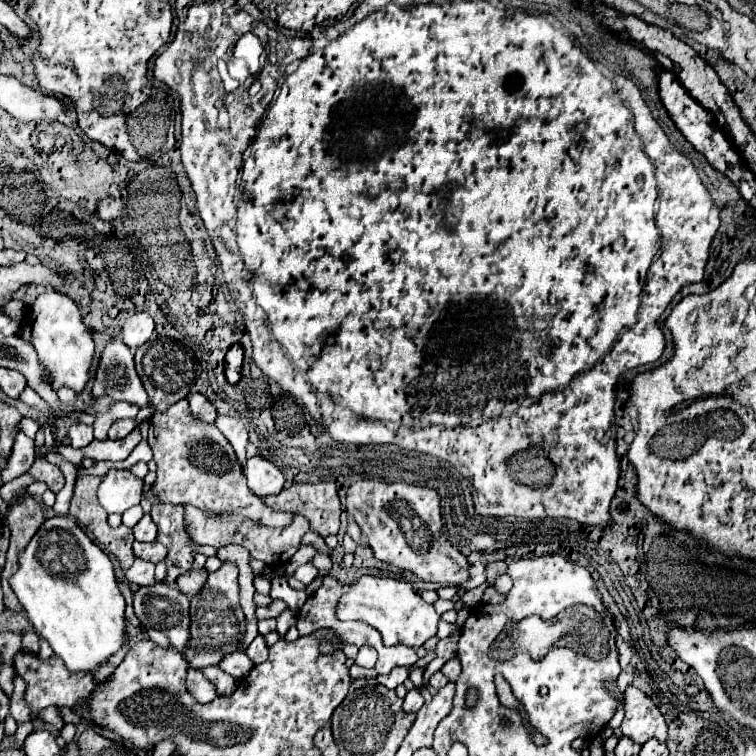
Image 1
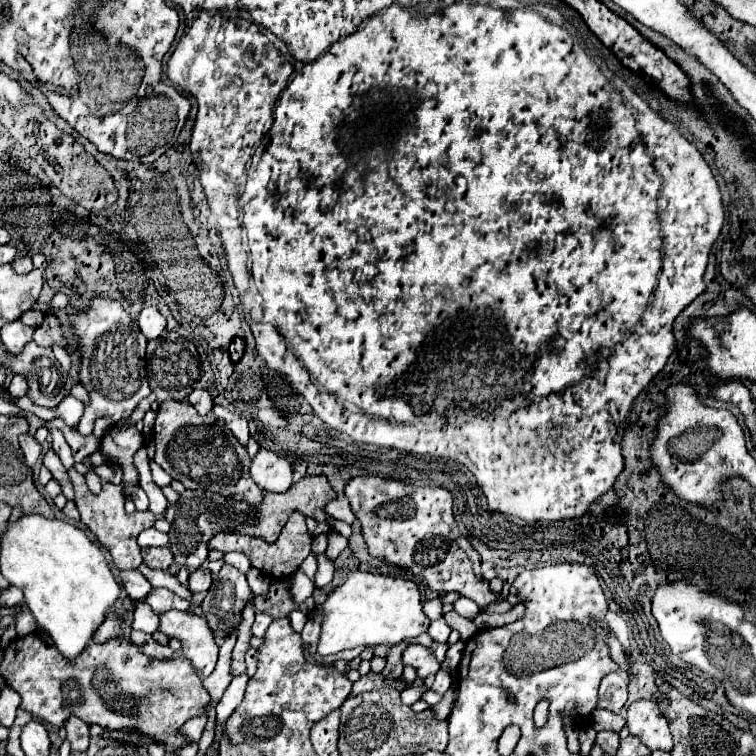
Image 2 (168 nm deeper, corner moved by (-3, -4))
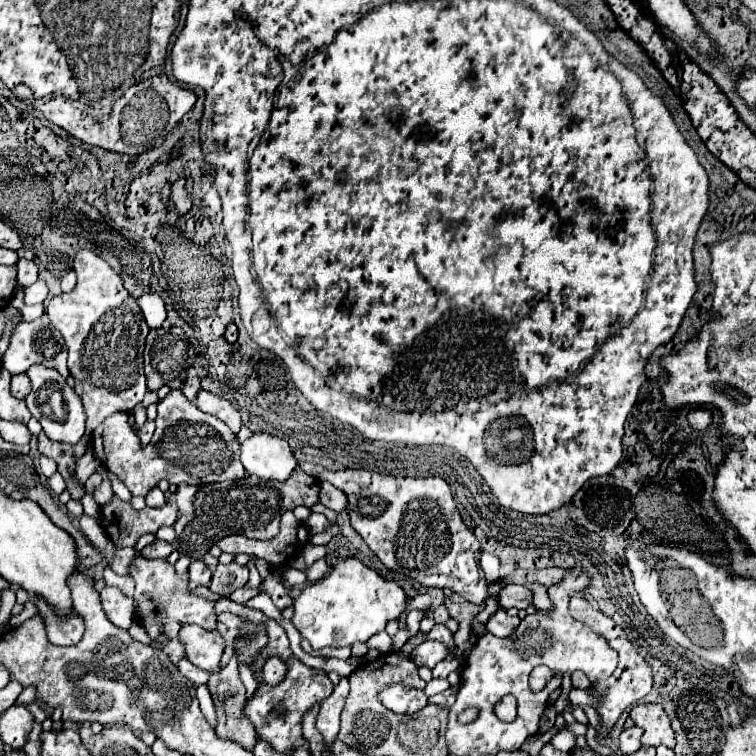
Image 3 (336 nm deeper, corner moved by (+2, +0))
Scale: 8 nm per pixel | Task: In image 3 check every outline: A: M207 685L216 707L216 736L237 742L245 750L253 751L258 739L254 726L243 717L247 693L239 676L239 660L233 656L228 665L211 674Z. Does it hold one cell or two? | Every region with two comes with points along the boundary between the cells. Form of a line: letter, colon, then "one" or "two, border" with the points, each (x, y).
A: one

